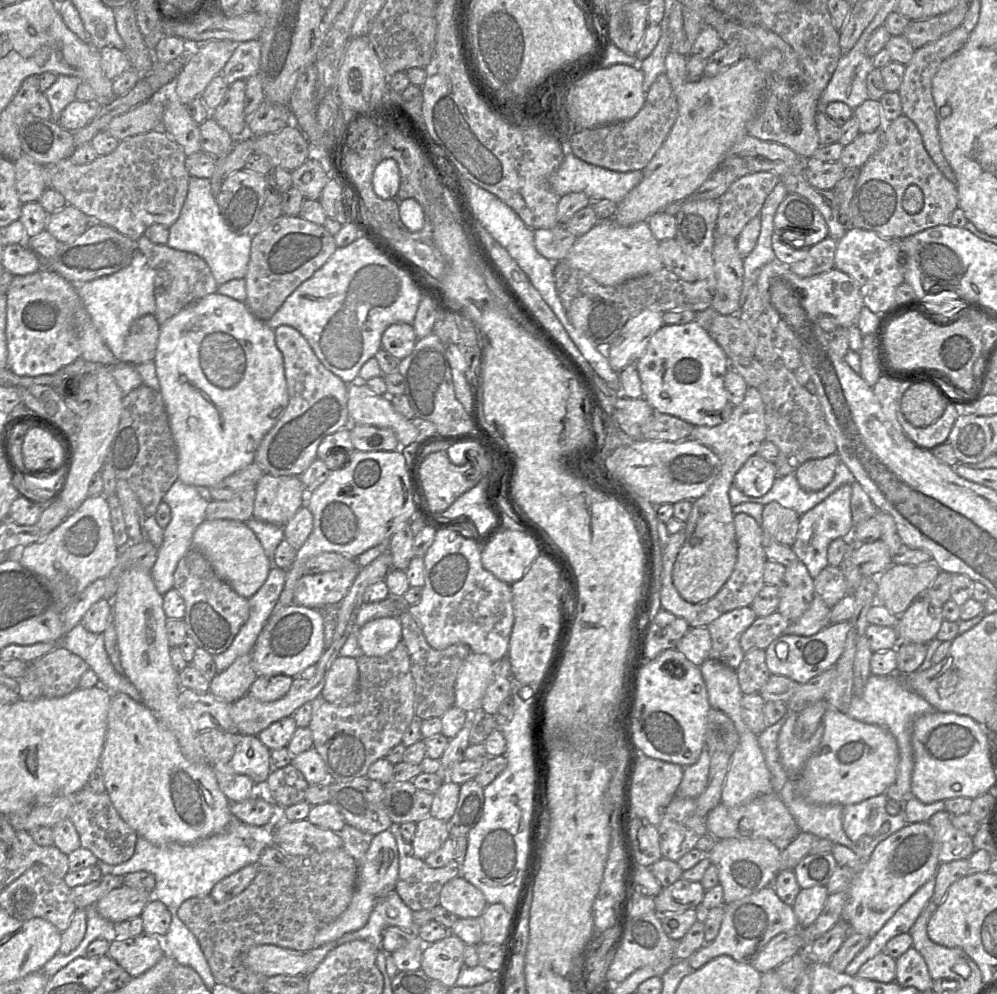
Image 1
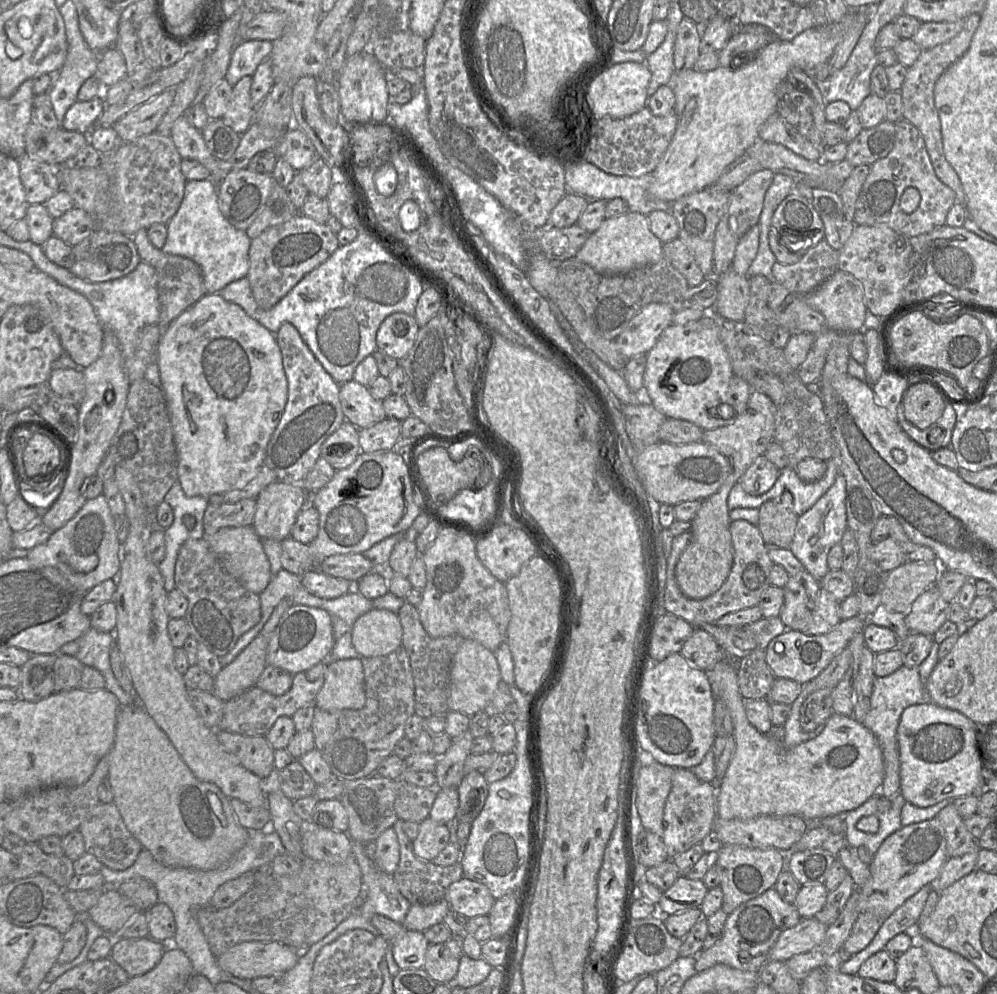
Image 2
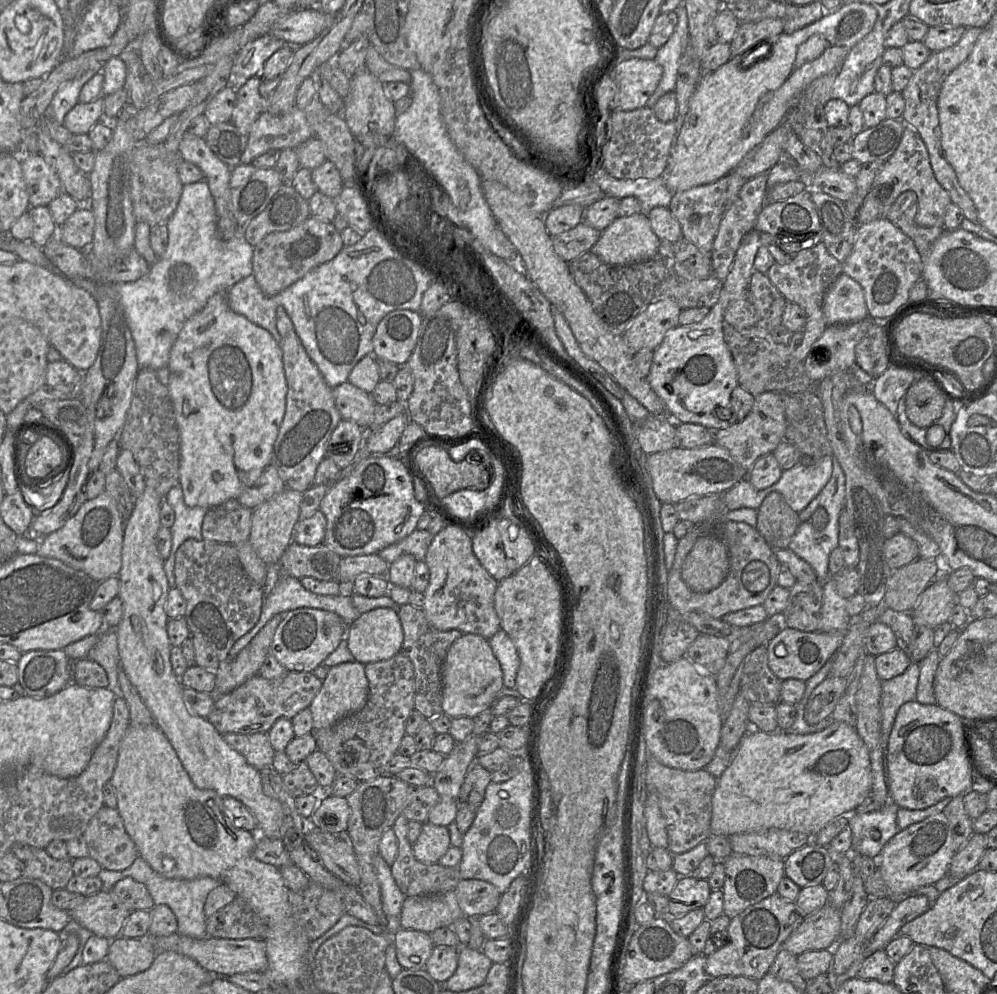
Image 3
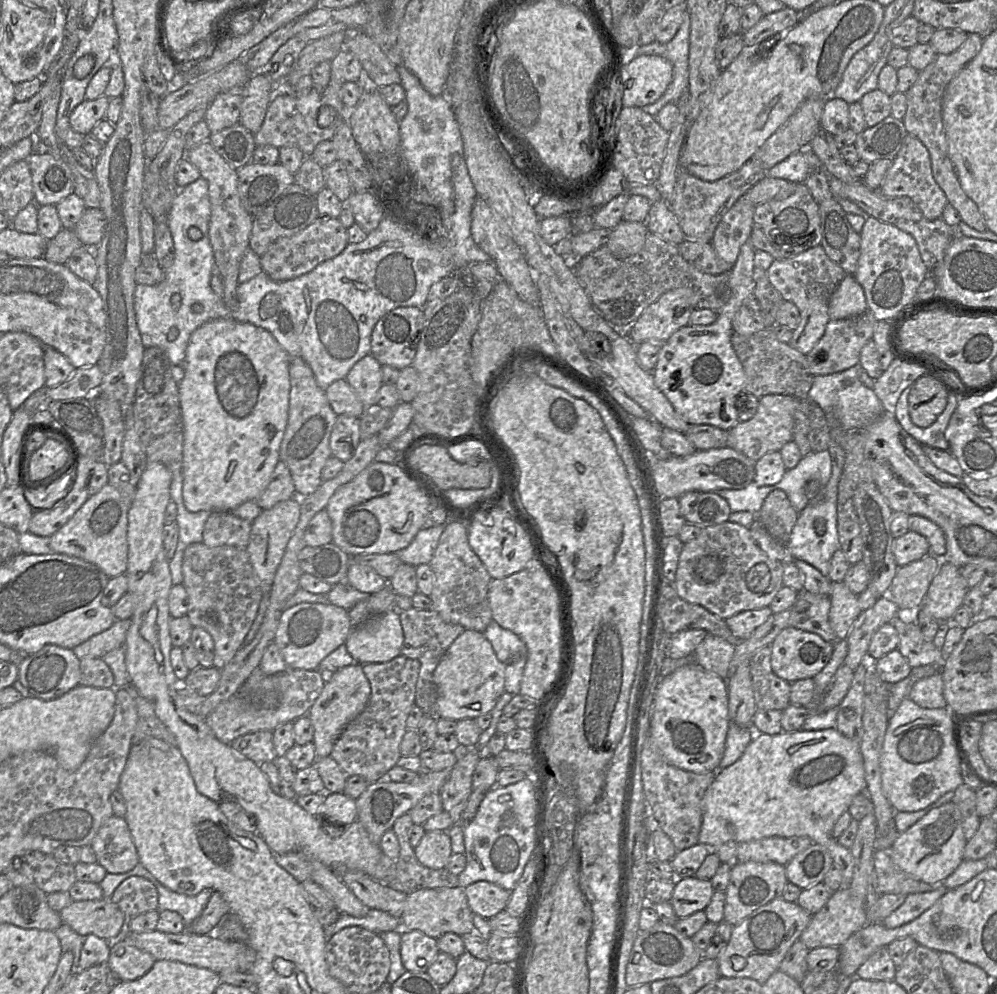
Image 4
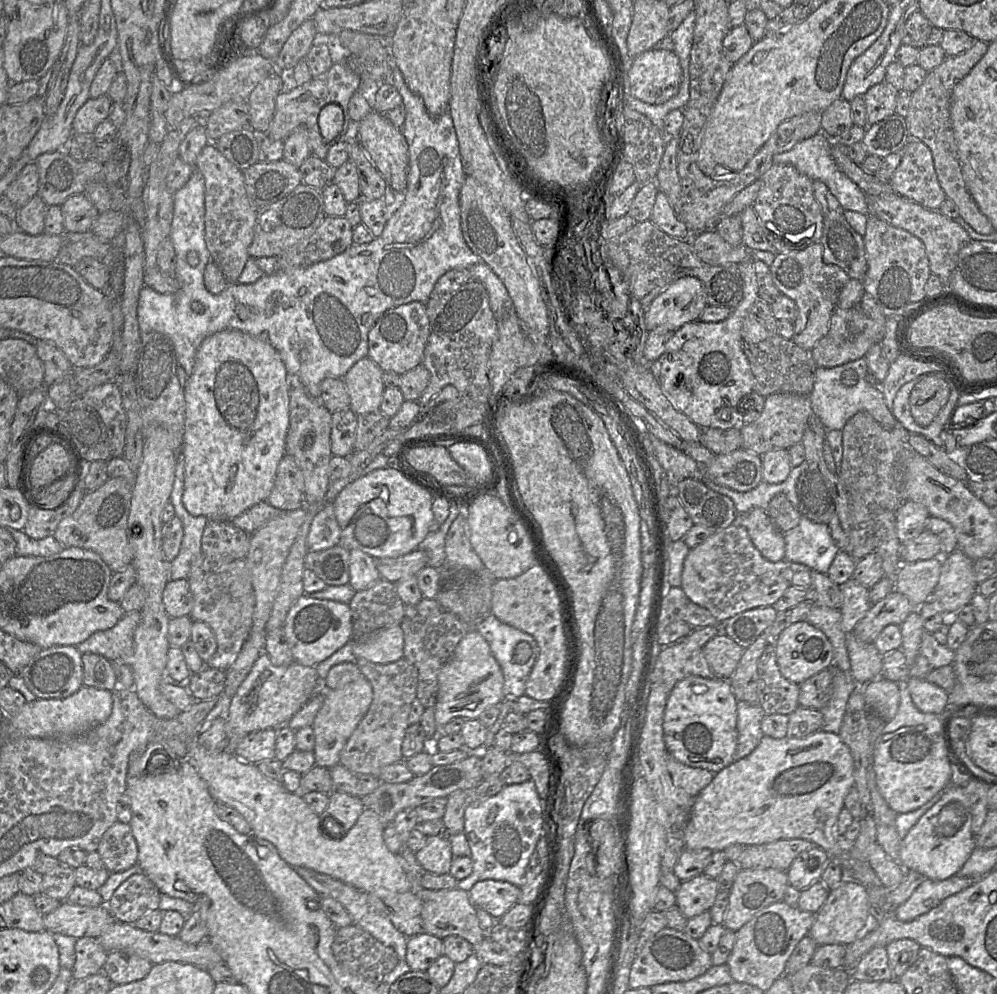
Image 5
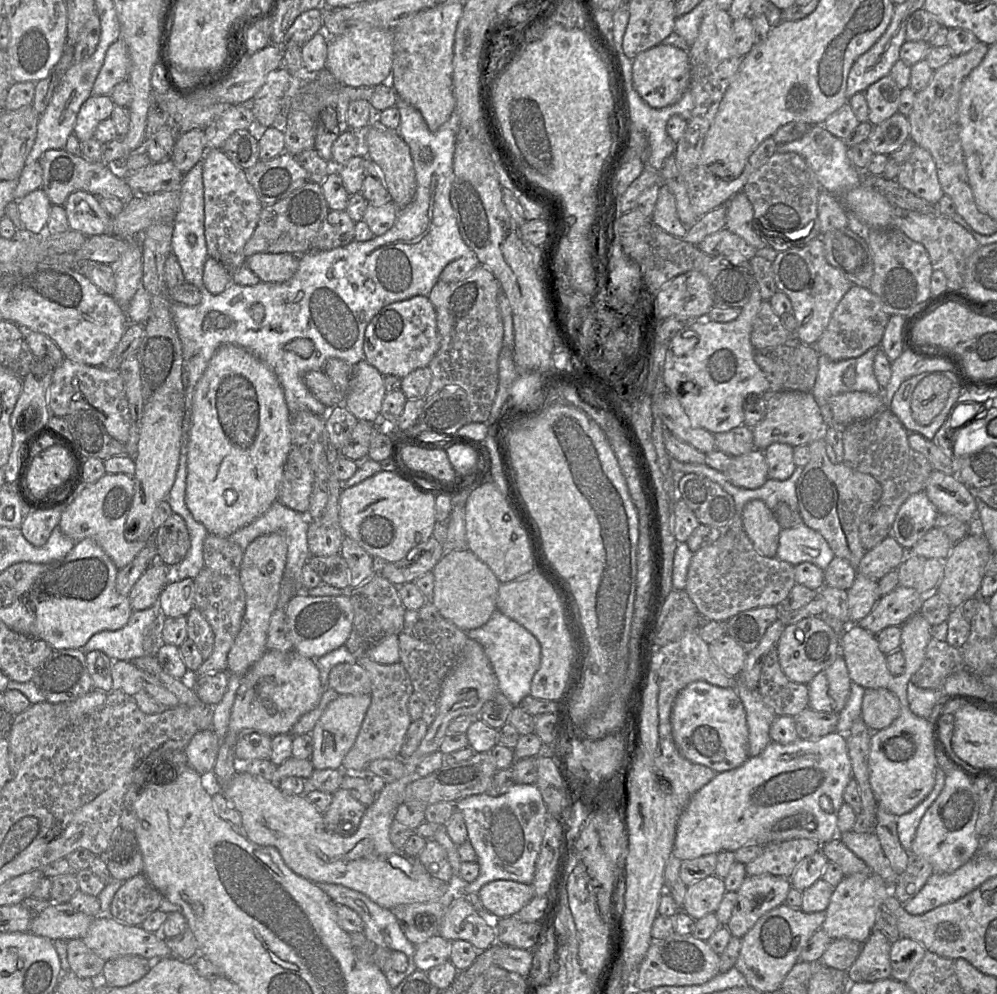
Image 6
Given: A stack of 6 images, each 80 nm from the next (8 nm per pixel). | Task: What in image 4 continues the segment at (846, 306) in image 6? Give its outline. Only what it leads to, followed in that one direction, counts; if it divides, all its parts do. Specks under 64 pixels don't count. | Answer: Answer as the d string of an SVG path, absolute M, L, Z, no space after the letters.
M869 310L849 318L830 319L822 337L806 355L811 373L814 376L832 374L859 363L860 351L869 340L872 340L876 322Z

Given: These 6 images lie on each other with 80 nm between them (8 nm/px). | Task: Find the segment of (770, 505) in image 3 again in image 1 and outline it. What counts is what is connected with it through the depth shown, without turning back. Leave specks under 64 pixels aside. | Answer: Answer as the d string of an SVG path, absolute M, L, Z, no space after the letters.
M770 502L763 507L761 528L776 542L791 548L796 539L799 518L794 510Z

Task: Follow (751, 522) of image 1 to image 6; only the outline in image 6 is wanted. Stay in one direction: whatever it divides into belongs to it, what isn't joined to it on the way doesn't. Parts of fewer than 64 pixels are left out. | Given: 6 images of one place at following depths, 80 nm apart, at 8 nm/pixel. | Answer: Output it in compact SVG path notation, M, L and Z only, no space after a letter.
M744 529L722 530L722 535L711 545L693 553L691 558L685 591L696 605L705 620L727 622L734 615L746 610L778 606L796 584L794 566L777 558L768 558L758 553Z

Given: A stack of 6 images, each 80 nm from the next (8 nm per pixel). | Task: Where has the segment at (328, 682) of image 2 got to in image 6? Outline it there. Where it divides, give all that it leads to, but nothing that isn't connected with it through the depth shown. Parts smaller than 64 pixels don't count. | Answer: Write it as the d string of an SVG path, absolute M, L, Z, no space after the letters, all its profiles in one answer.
M341 694L327 705L311 732L313 752L310 761L315 770L342 768L343 759L357 738L370 702L370 694Z

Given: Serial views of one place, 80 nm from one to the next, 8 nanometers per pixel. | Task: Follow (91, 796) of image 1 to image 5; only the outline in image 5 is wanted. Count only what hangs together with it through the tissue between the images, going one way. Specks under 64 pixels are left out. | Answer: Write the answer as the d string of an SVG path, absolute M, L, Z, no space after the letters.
M116 821L101 837L97 853L110 873L123 872L138 861L138 848L129 824Z

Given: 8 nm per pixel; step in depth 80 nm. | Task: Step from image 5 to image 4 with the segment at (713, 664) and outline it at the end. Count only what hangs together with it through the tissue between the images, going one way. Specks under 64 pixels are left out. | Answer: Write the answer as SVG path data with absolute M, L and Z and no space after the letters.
M708 634L694 650L694 661L703 669L716 674L727 682L734 650L735 641L729 642L718 636Z

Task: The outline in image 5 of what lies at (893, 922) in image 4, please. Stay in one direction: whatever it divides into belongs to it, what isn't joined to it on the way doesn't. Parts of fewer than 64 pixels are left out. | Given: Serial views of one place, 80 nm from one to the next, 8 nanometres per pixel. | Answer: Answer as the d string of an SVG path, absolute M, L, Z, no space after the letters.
M958 875L945 880L925 879L903 904L894 909L894 915L902 922L914 920L939 905L945 898L968 888L976 879L979 878Z

